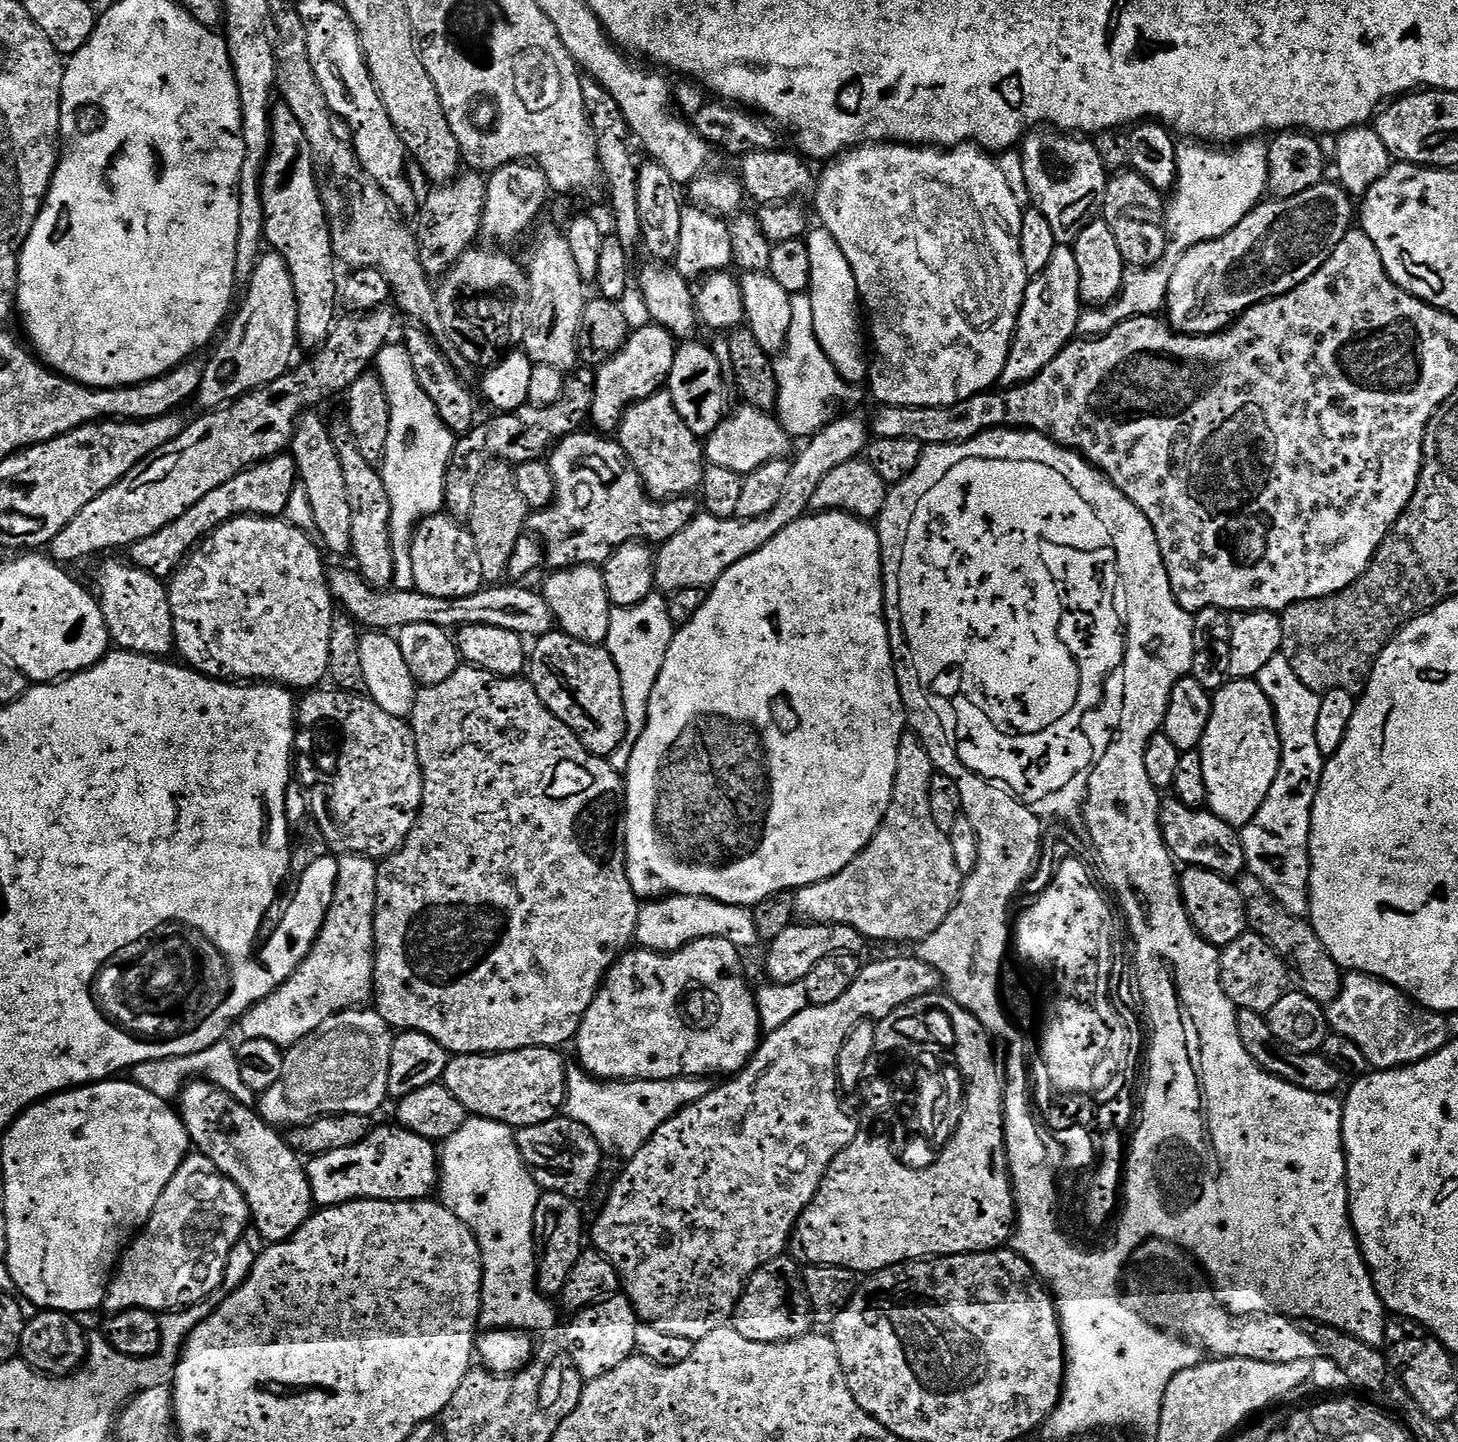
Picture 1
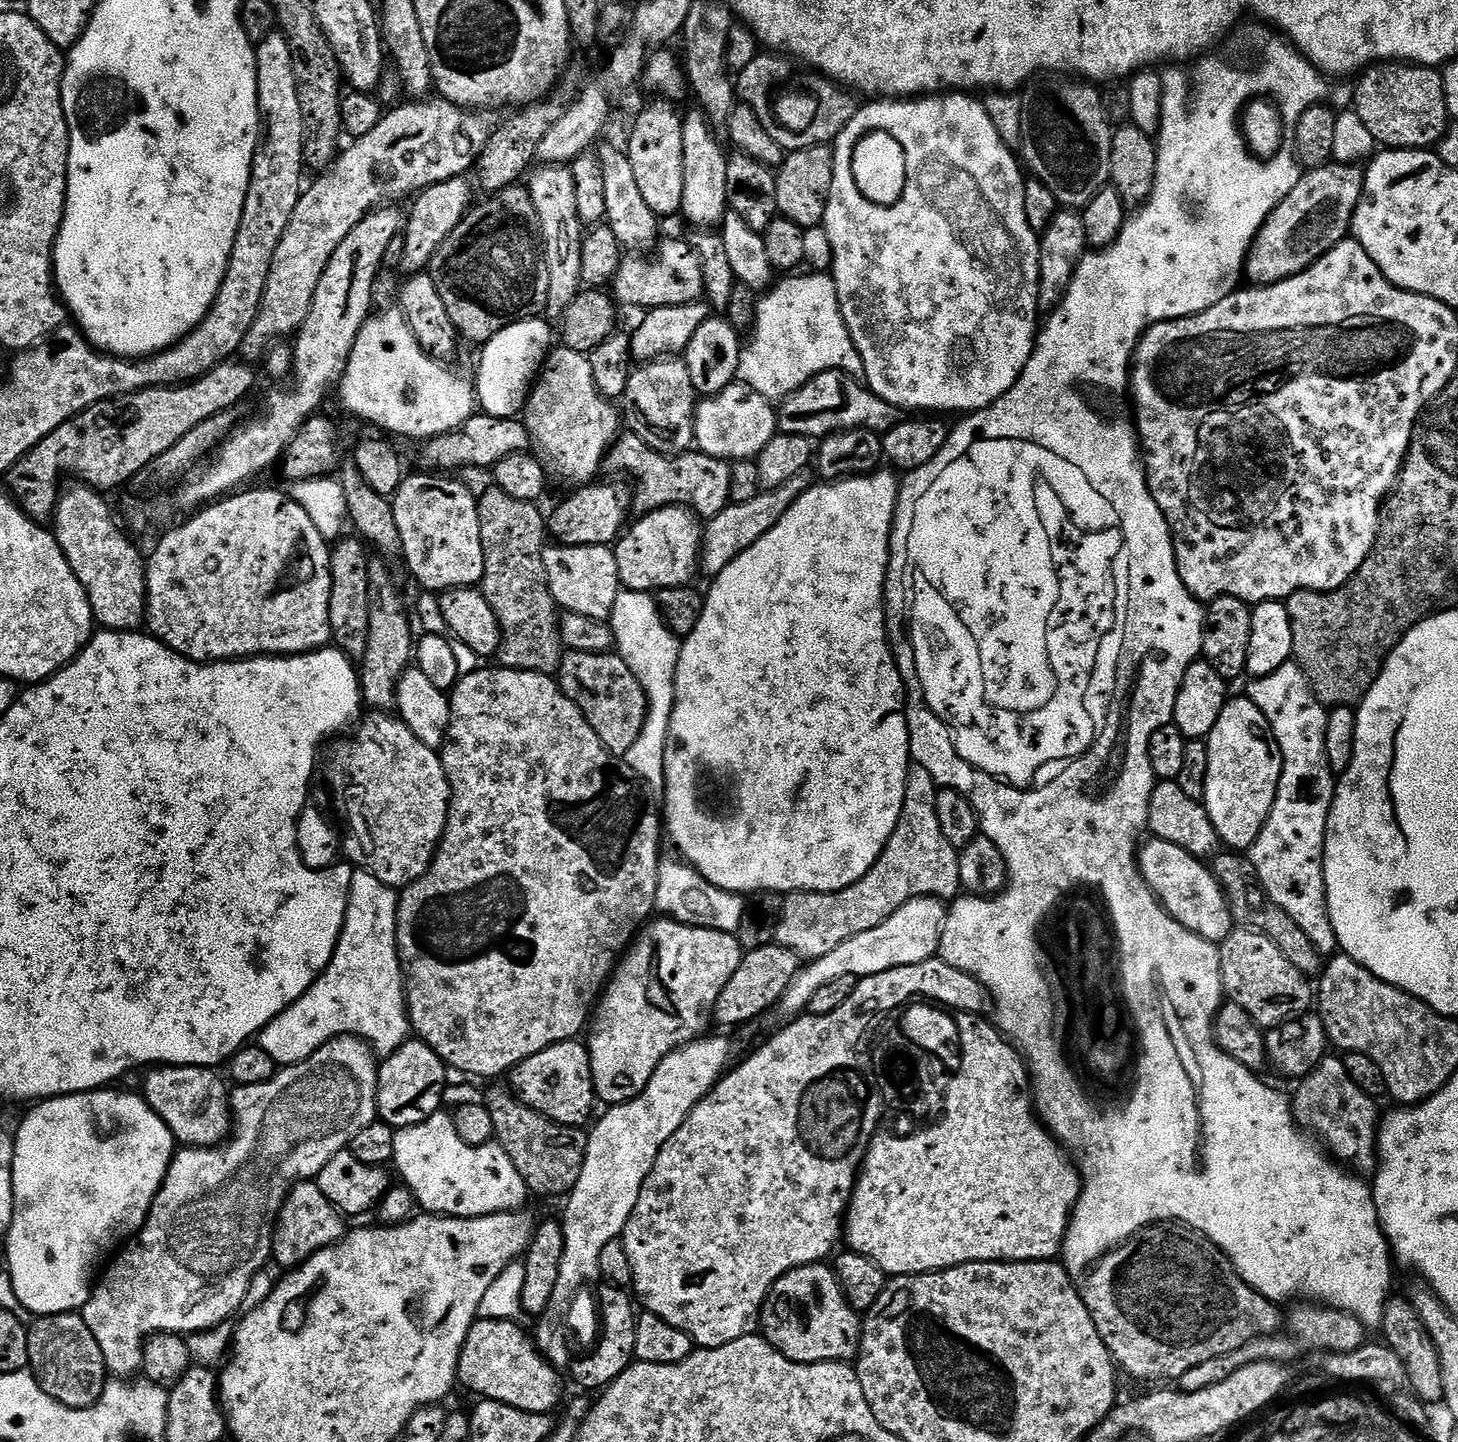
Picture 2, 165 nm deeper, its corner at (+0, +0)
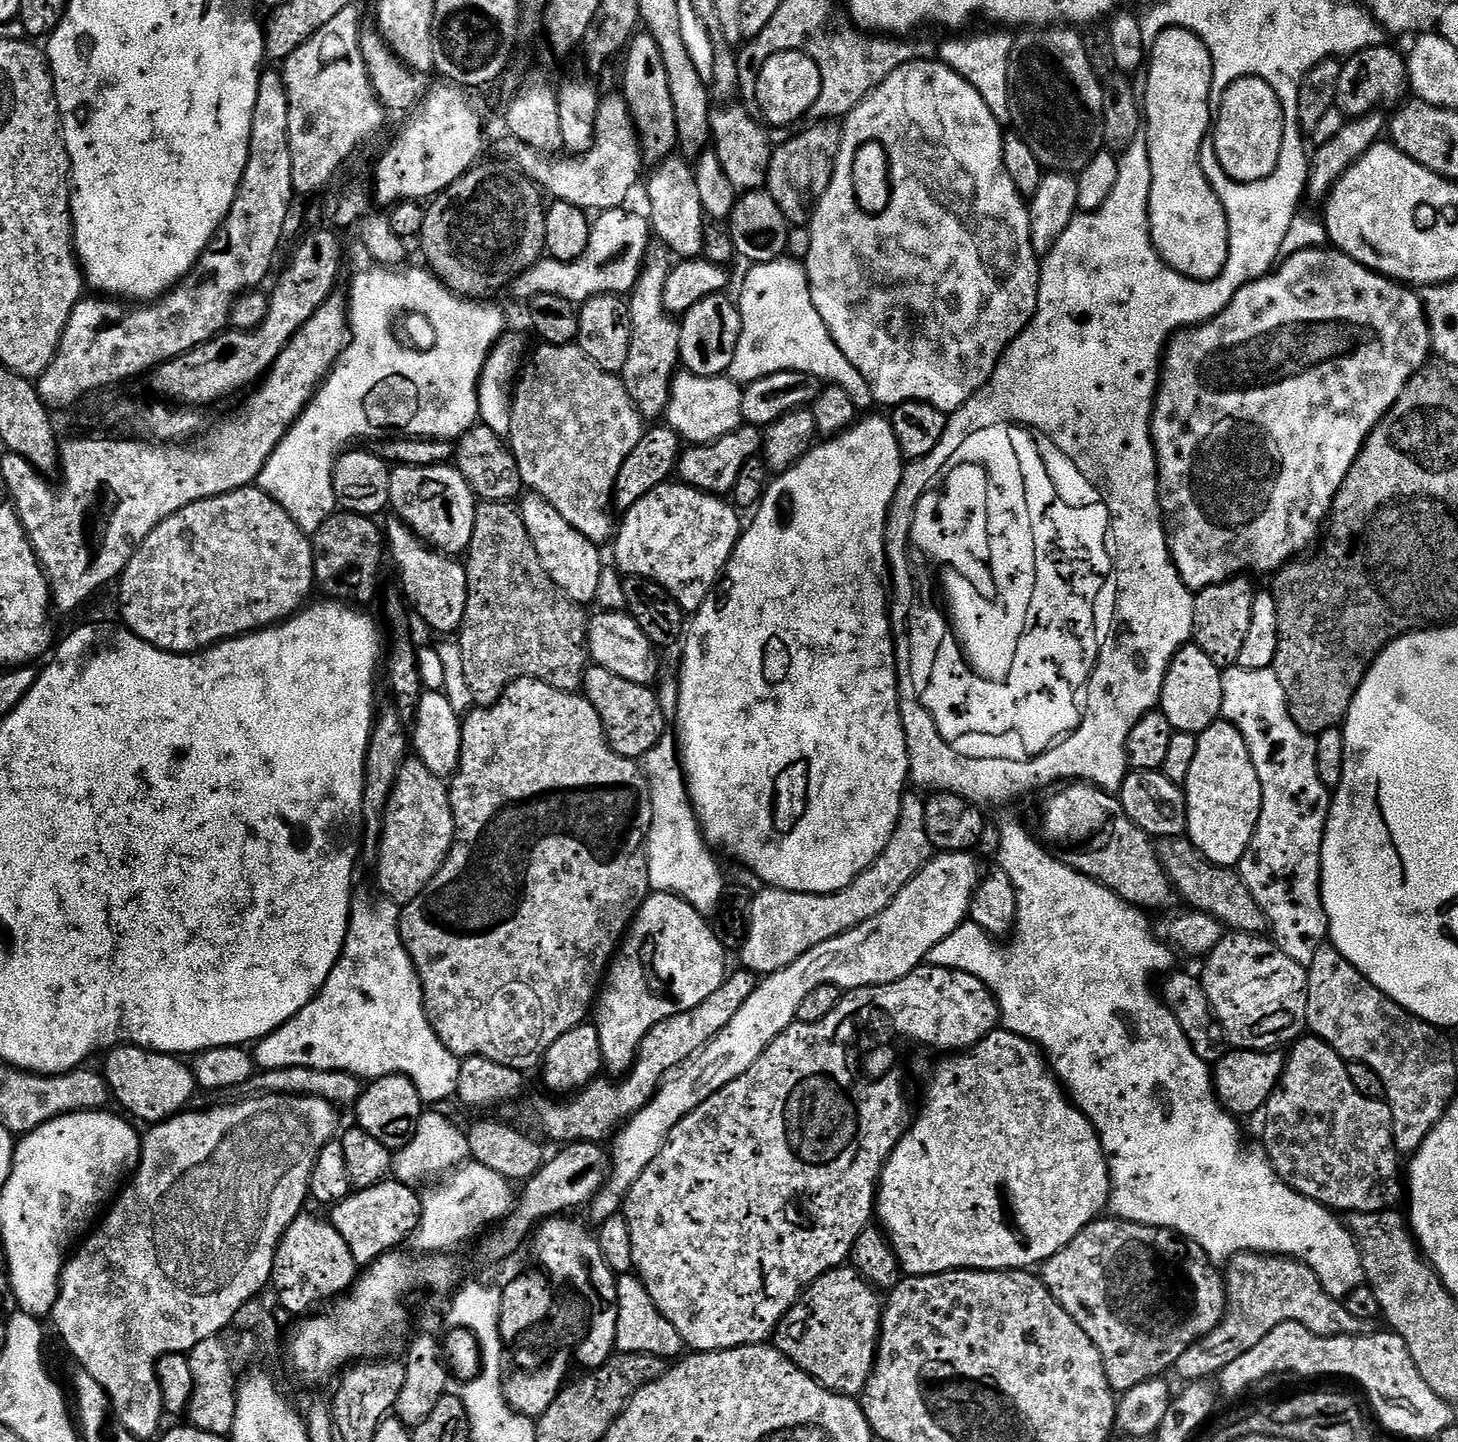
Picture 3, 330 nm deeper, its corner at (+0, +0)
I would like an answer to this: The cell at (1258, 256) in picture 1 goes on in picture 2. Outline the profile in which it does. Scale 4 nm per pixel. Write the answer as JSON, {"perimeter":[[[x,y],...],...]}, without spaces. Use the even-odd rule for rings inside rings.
{"perimeter":[[[1329,162],[1305,171],[1300,180],[1278,202],[1252,240],[1246,261],[1246,276],[1253,285],[1277,284],[1322,258],[1338,242],[1349,239],[1352,215],[1362,198],[1365,169],[1355,164]]]}

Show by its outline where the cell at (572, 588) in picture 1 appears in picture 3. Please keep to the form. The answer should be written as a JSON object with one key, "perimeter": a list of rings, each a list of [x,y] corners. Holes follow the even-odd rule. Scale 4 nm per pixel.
{"perimeter":[[[528,494],[519,501],[520,517],[526,522],[530,538],[534,542],[534,550],[538,550],[538,558],[542,558],[542,566],[546,574],[575,604],[591,605],[598,594],[598,586],[606,561],[600,557],[601,549],[590,538],[578,534],[546,498]],[[528,496],[528,497],[527,497]],[[525,499],[525,500],[524,500]],[[524,500],[524,501],[523,501]]]}

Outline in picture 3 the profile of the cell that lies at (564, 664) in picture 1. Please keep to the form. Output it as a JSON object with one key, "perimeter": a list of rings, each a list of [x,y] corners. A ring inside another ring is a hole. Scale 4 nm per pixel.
{"perimeter":[[[592,666],[584,673],[583,695],[588,697],[594,710],[598,710],[598,718],[602,718],[602,726],[613,752],[625,756],[627,760],[639,761],[647,756],[669,731],[664,708],[652,690],[646,684],[626,682],[626,678],[618,678],[618,674],[610,674],[610,670],[605,668]]]}

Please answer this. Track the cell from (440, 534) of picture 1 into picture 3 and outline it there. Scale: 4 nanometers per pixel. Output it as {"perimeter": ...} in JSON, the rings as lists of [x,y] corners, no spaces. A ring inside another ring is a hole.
{"perimeter":[[[455,466],[391,469],[390,508],[425,544],[453,558],[467,553],[474,538],[474,518],[478,497]]]}

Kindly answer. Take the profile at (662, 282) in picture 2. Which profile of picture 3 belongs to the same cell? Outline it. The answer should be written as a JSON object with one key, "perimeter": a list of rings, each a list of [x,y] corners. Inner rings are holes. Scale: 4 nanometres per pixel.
{"perimeter":[[[627,207],[601,211],[597,215],[600,217],[595,217],[590,242],[582,258],[569,264],[551,258],[539,260],[512,281],[510,292],[524,302],[540,294],[554,294],[577,306],[583,306],[587,300],[593,300],[596,296],[631,293],[640,278],[644,257],[650,251],[650,220],[647,215],[639,216],[636,212],[628,211]]]}

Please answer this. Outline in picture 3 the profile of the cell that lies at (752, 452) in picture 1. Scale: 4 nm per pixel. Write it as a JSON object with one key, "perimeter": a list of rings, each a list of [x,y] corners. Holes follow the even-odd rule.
{"perimeter":[[[684,370],[673,379],[666,424],[680,435],[681,441],[692,446],[715,444],[744,423],[744,388],[727,375],[696,376]]]}

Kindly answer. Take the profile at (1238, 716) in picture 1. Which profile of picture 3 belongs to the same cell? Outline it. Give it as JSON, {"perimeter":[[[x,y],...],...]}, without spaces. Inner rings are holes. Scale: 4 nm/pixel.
{"perimeter":[[[1221,718],[1207,730],[1196,736],[1198,750],[1194,756],[1194,766],[1186,781],[1188,797],[1187,839],[1212,864],[1221,864],[1224,868],[1235,869],[1240,859],[1249,852],[1252,840],[1256,836],[1256,827],[1262,810],[1262,782],[1258,770],[1252,761],[1252,754],[1244,741],[1244,735],[1234,725]]]}

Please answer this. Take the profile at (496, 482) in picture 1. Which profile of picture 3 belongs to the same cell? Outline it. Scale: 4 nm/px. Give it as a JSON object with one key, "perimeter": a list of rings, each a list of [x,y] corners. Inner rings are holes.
{"perimeter":[[[486,500],[476,505],[476,517],[474,518],[474,538],[470,542],[466,553],[466,567],[468,570],[468,602],[466,608],[466,618],[464,627],[458,634],[460,639],[460,668],[464,671],[464,680],[468,683],[468,688],[472,691],[475,703],[480,706],[497,704],[500,695],[515,681],[522,678],[534,678],[546,682],[563,692],[576,692],[583,685],[584,673],[590,667],[590,657],[588,655],[588,621],[590,619],[585,605],[575,604],[566,593],[560,589],[546,574],[542,566],[542,558],[538,558],[538,550],[534,550],[534,542],[526,528],[526,522],[520,517],[519,507],[515,503],[503,500]]]}

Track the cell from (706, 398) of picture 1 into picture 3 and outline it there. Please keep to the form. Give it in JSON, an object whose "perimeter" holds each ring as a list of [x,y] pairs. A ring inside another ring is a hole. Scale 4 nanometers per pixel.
{"perimeter":[[[717,294],[698,302],[698,306],[685,313],[680,324],[680,362],[687,371],[696,376],[722,376],[728,373],[738,350],[738,338],[742,330],[742,318],[735,299],[727,300],[727,295]]]}

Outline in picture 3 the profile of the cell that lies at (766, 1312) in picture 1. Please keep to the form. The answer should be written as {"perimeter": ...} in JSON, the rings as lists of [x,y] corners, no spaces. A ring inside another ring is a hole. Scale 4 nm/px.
{"perimeter":[[[841,1266],[822,1274],[813,1284],[809,1284],[800,1294],[800,1299],[793,1304],[792,1309],[782,1317],[780,1325],[776,1327],[774,1333],[774,1347],[788,1360],[792,1360],[808,1376],[815,1380],[824,1388],[829,1388],[832,1392],[840,1396],[859,1397],[868,1384],[868,1379],[872,1373],[872,1368],[876,1364],[876,1350],[880,1347],[880,1321],[882,1319],[882,1296],[872,1285],[867,1284],[862,1277],[856,1273],[856,1269],[851,1266]]]}

